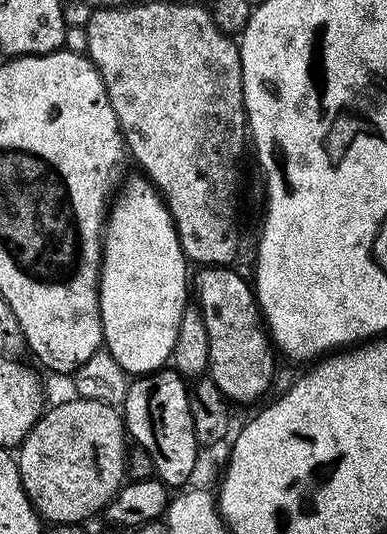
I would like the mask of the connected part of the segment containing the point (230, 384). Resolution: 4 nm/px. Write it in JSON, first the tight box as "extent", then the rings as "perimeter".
{"extent":[192,266,276,397],"perimeter":[[[202,266],[197,269],[198,277],[192,280],[193,295],[194,292],[198,295],[196,306],[201,310],[208,330],[208,376],[223,397],[265,395],[276,369],[276,352],[262,311],[258,309],[258,298],[251,281],[234,270],[230,266]]]}

